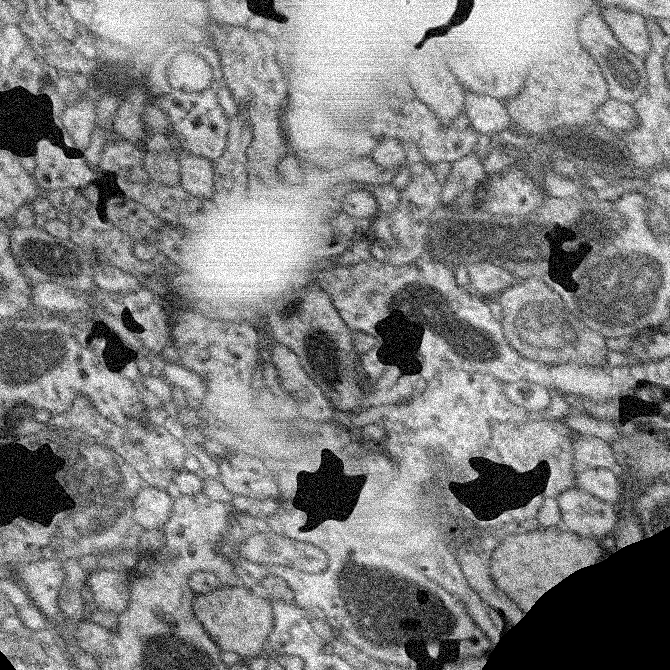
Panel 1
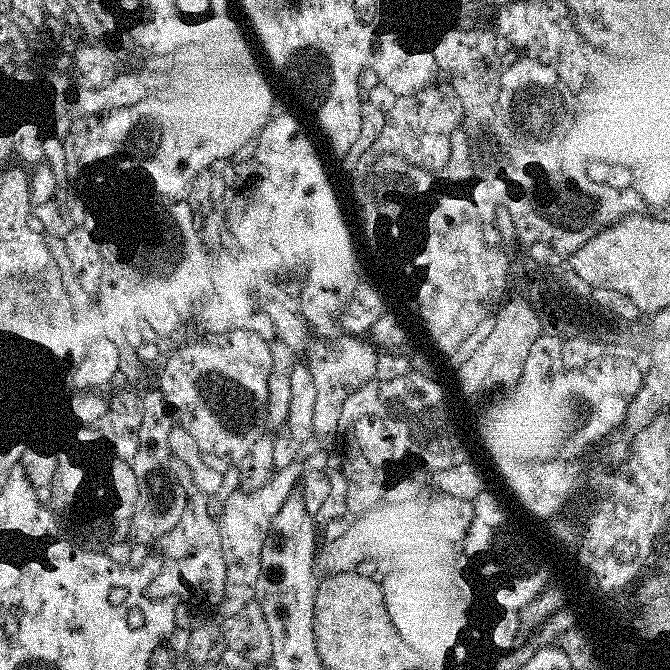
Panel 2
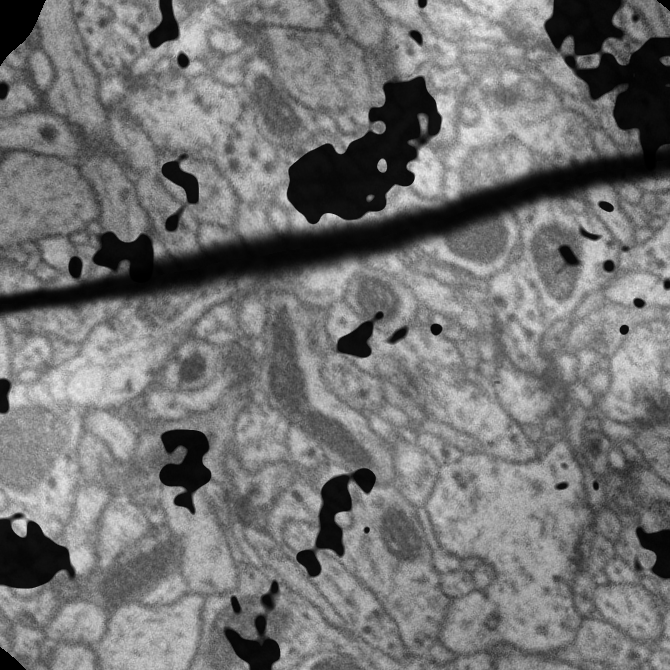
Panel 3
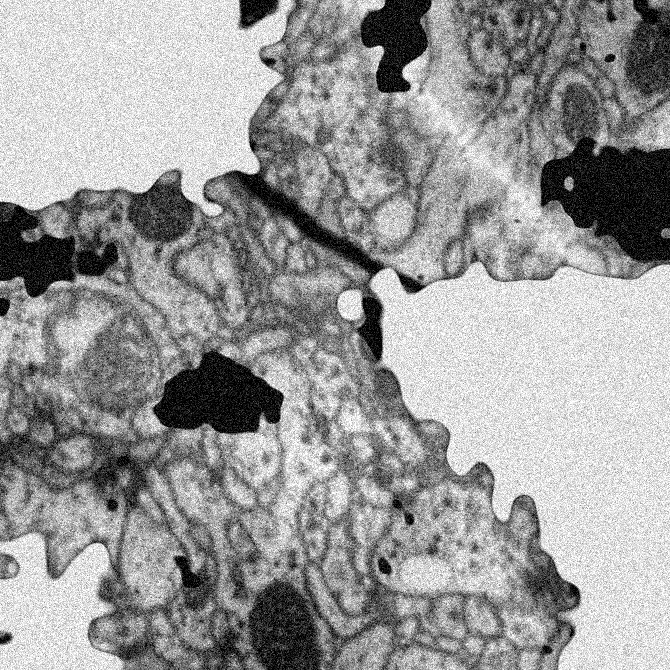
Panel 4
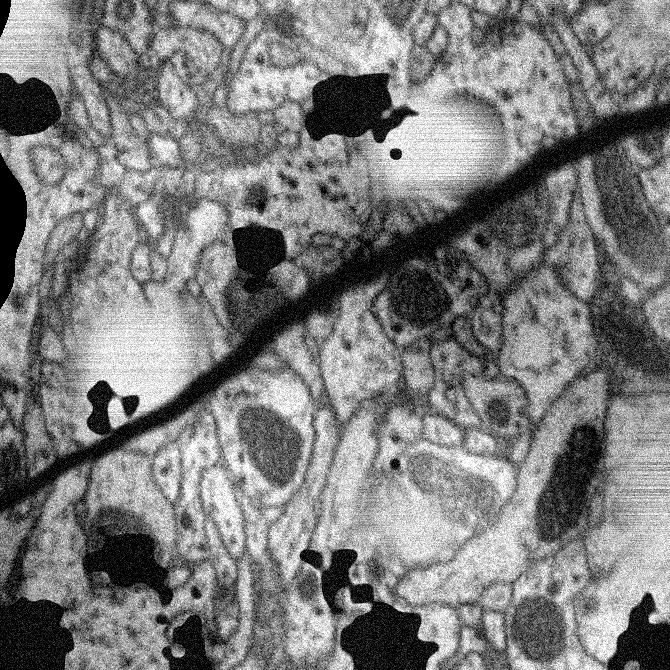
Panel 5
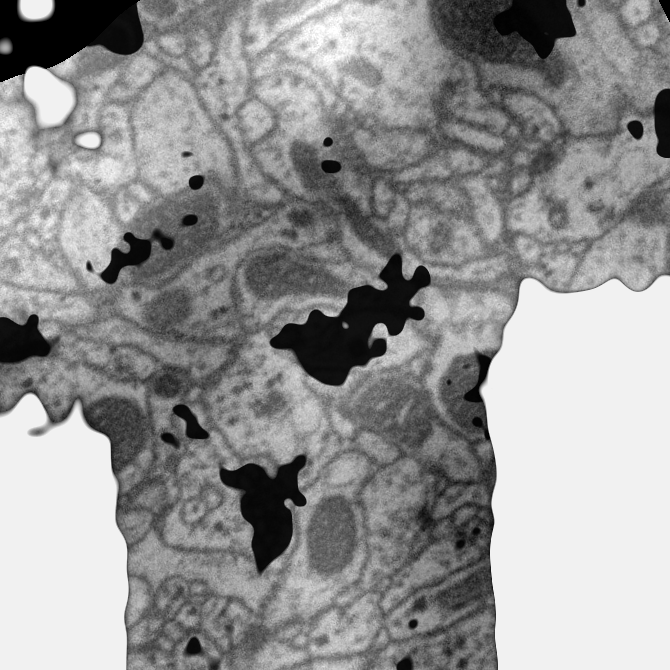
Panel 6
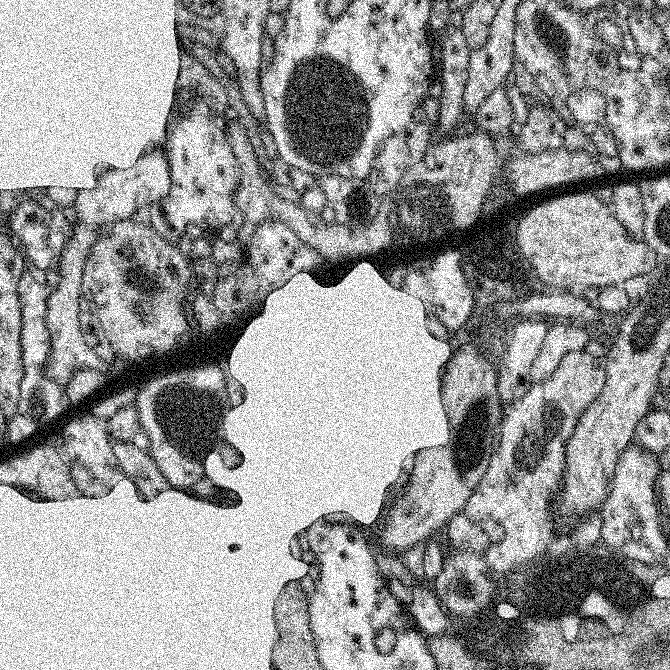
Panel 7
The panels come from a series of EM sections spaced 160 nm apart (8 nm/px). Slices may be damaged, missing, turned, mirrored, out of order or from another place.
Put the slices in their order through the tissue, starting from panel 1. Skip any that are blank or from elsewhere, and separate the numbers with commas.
1, 4, 3, 2, 5, 7, 6

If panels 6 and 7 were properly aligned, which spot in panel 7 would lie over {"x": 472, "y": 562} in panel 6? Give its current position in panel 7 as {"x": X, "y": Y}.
{"x": 65, "y": 390}

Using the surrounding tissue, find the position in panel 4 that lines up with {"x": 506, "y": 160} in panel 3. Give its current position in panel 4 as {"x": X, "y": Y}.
{"x": 83, "y": 369}

